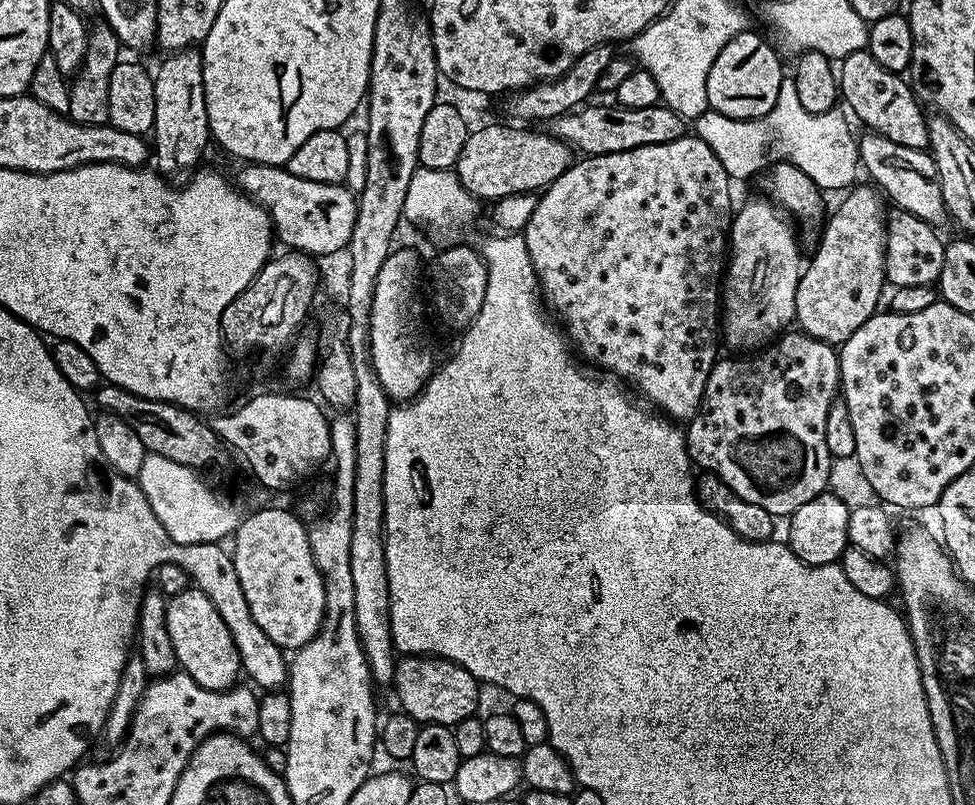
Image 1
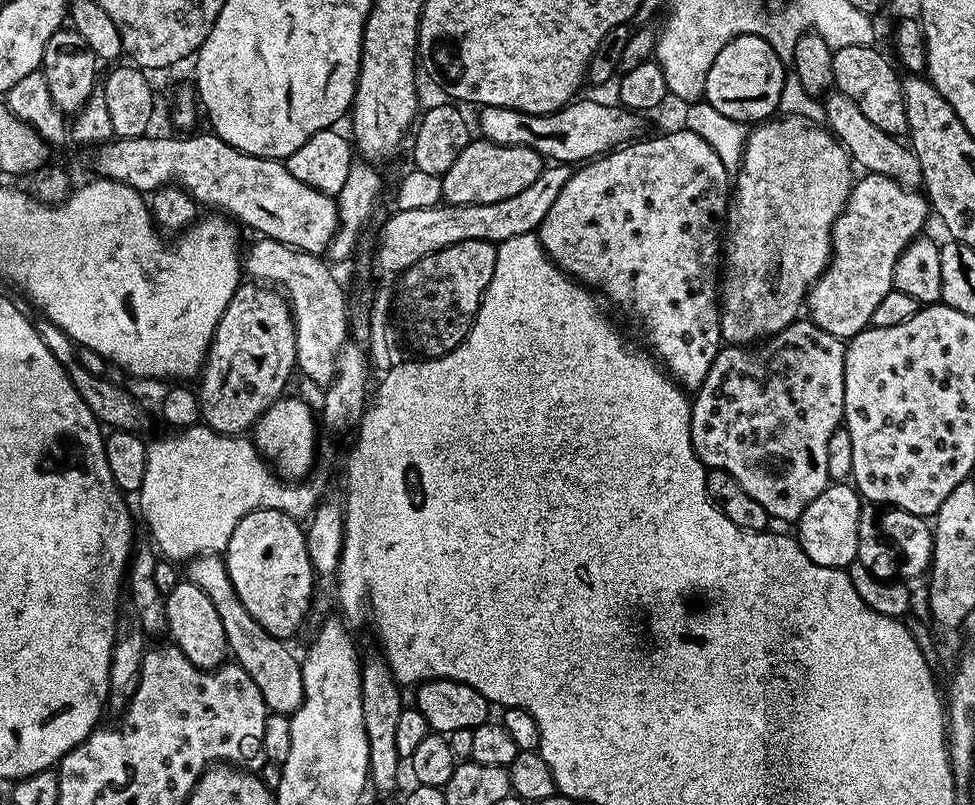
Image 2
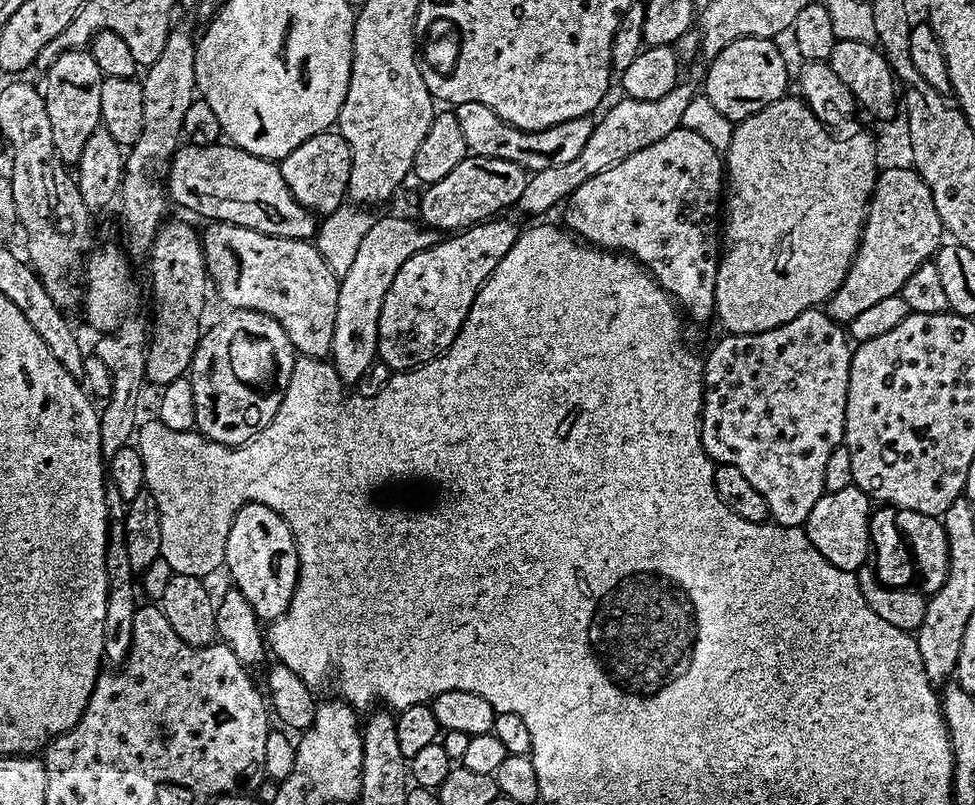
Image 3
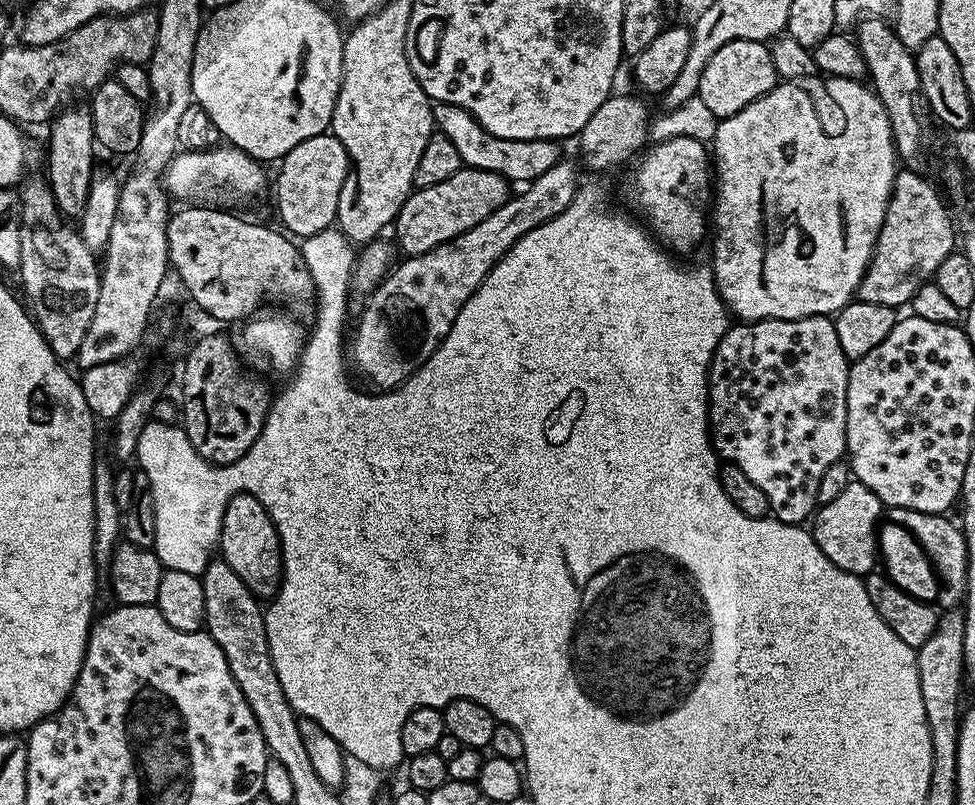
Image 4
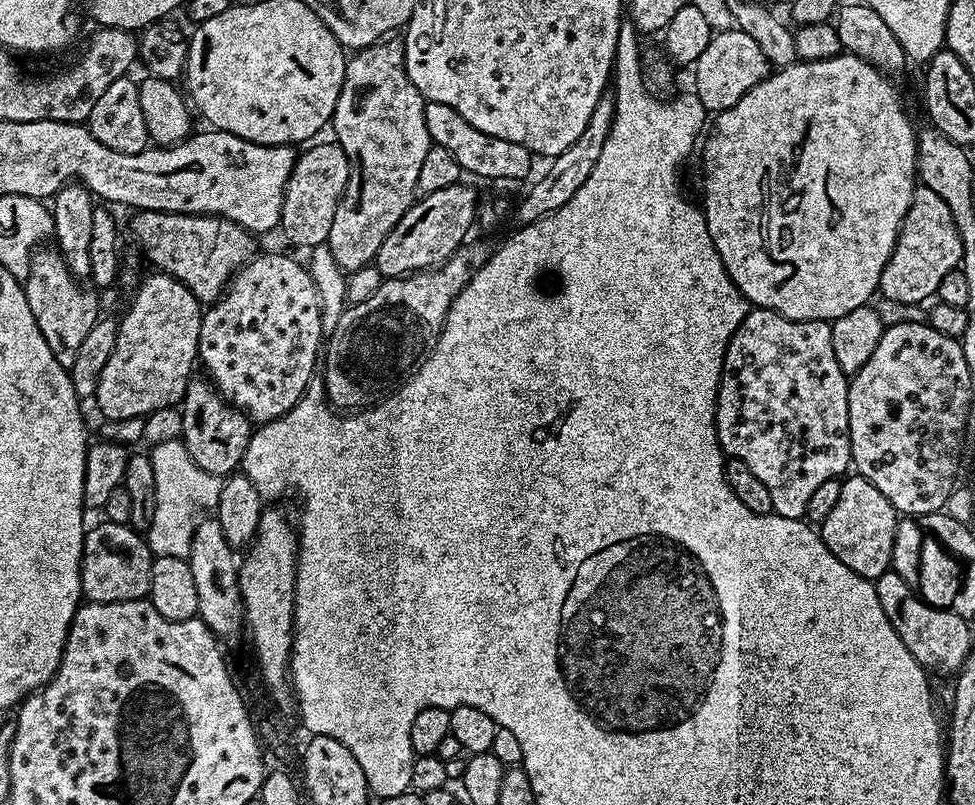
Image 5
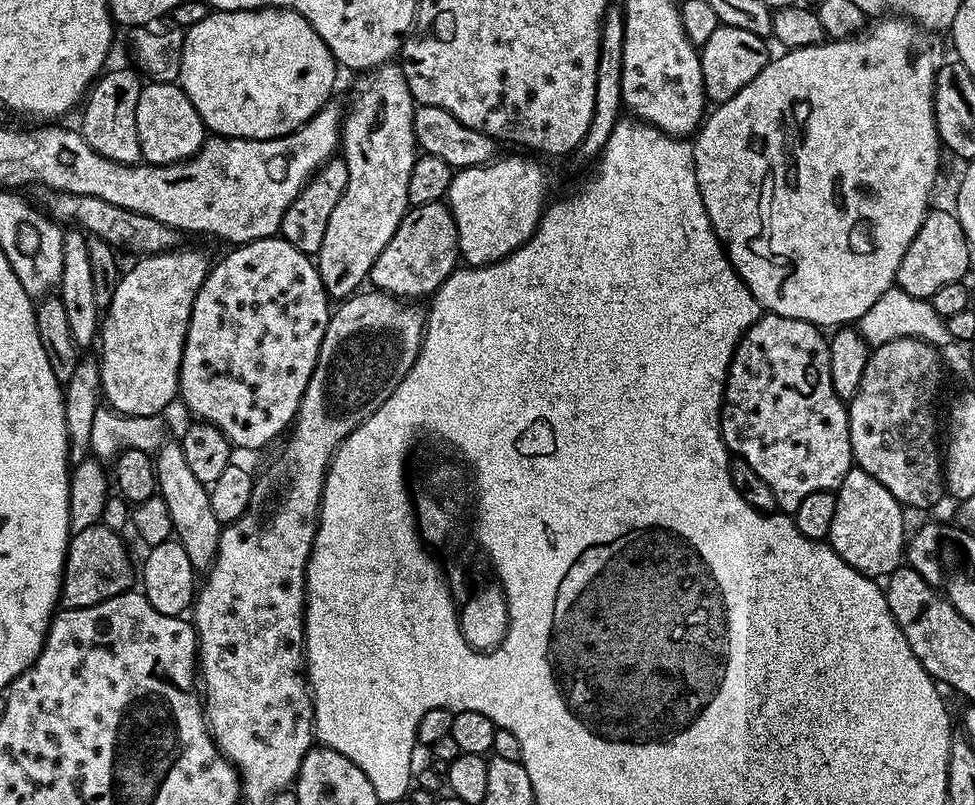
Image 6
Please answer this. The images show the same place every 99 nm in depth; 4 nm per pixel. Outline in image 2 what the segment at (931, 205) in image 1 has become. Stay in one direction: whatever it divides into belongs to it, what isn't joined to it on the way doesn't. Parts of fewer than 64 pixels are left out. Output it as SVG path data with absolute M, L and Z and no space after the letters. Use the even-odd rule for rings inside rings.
M832 90L823 97L824 120L826 127L852 157L857 165L864 167L865 173L873 172L882 174L886 178L894 178L907 188L919 189L922 184L920 175L920 163L907 143L901 142L897 137L886 134L886 130L878 130L862 110L858 110L858 105L846 94Z

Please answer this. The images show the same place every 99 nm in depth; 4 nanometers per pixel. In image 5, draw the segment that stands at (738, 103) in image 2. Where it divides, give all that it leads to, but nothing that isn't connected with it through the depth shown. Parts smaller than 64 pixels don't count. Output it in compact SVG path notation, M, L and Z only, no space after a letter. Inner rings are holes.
M739 30L717 31L710 46L702 50L702 58L694 65L696 88L694 95L700 99L705 113L719 114L734 106L754 86L758 86L770 75L770 65L766 54L758 47L758 42L750 34Z

